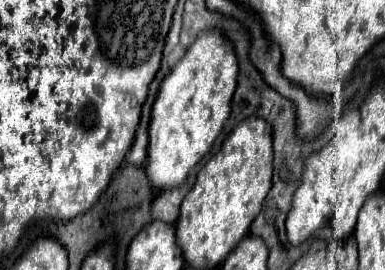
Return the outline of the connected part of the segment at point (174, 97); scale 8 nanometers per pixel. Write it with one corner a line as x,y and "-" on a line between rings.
205,31
163,79
153,103
147,145
147,177
153,189
177,189
187,181
191,169
203,159
221,133
231,111
235,87
237,57
231,43
225,41
219,31

